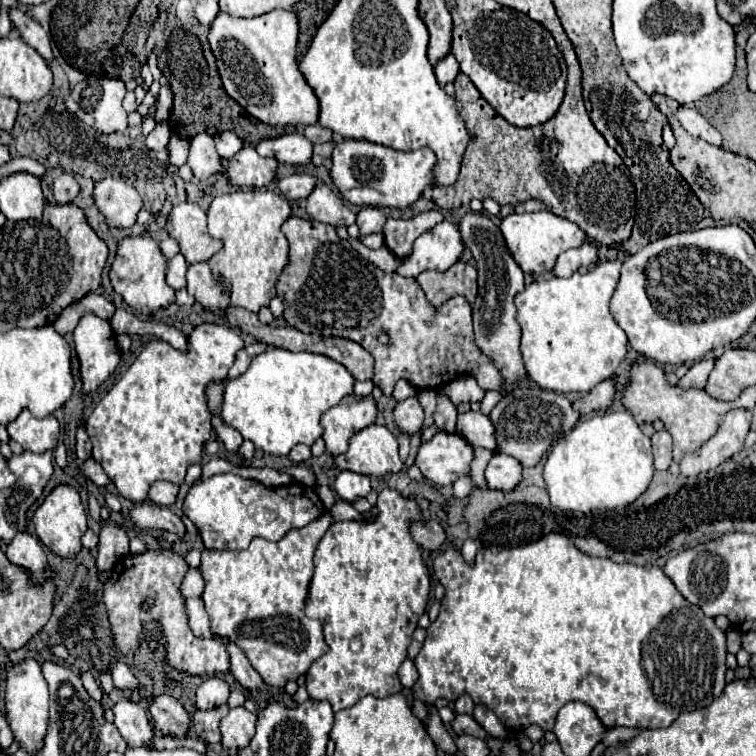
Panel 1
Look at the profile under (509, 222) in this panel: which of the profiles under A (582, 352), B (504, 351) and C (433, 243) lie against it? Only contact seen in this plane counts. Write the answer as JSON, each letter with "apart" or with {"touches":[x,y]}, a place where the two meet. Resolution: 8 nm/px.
{"A":{"touches":[542,276]},"B":{"touches":[509,250]},"C":"apart"}

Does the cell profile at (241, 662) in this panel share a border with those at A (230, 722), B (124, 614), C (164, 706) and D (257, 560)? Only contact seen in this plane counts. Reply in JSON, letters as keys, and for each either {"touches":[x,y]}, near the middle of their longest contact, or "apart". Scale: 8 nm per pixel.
{"A":"apart","B":{"touches":[225,650]},"C":"apart","D":{"touches":[244,653]}}

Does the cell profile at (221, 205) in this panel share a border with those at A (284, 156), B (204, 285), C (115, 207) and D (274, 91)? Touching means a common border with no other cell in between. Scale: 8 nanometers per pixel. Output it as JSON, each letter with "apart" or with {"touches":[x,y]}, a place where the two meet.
{"A":"apart","B":{"touches":[222,279]},"C":"apart","D":"apart"}

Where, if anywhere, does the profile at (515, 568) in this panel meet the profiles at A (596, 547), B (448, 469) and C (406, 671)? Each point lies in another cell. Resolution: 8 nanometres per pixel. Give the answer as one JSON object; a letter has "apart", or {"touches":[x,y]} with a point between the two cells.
{"A":{"touches":[584,552]},"B":"apart","C":{"touches":[418,674]}}

